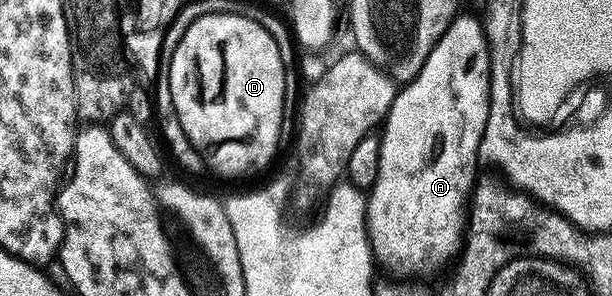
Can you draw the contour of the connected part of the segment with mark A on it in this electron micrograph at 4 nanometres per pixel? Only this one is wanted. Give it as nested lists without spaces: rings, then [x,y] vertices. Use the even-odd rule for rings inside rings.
[[[459,16],[440,36],[440,40],[432,48],[428,60],[424,60],[424,68],[412,81],[405,83],[395,93],[394,103],[385,116],[384,125],[380,130],[380,172],[376,176],[376,184],[370,187],[366,199],[366,235],[370,237],[370,250],[373,252],[377,265],[394,274],[399,274],[399,279],[410,280],[413,274],[434,274],[442,270],[446,265],[457,259],[466,233],[468,221],[468,203],[472,197],[472,191],[479,177],[478,145],[484,136],[484,124],[488,120],[488,108],[490,107],[490,43],[487,39],[483,23],[474,18]]]

